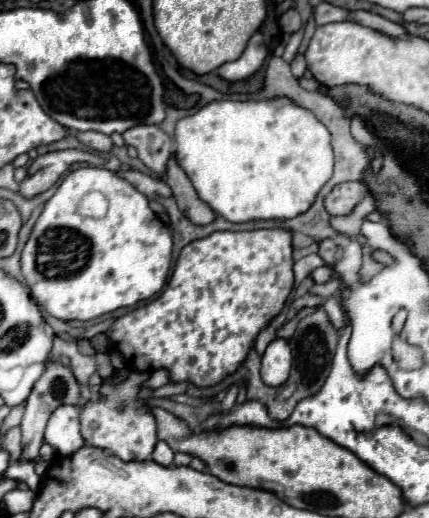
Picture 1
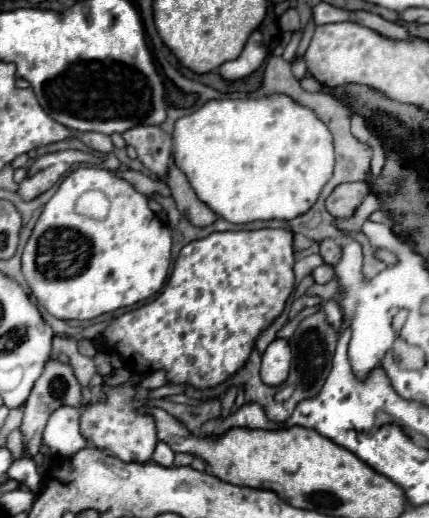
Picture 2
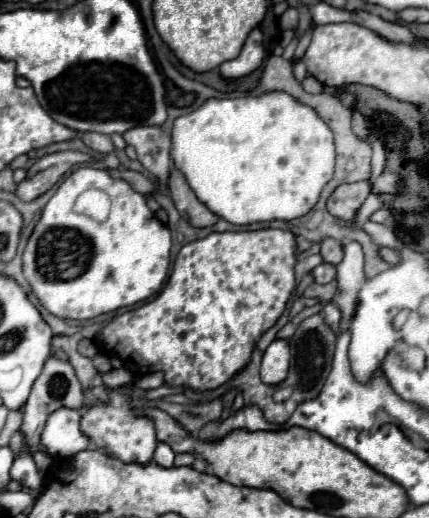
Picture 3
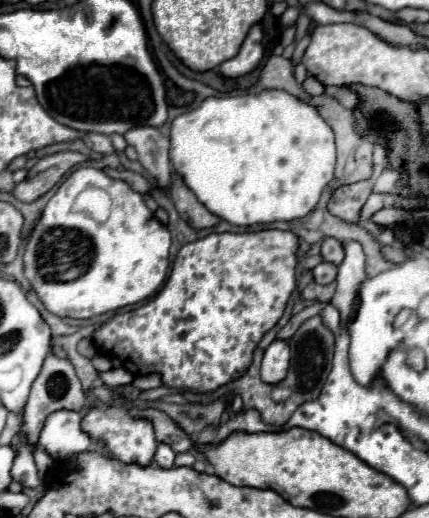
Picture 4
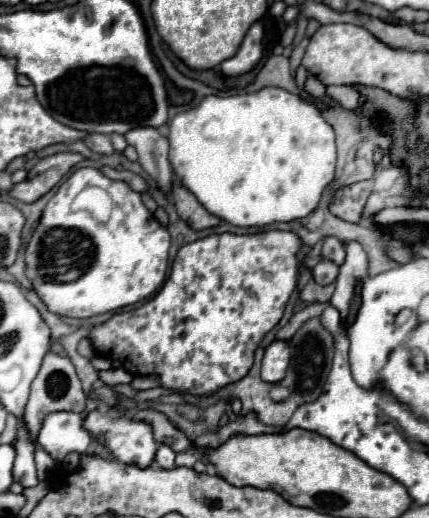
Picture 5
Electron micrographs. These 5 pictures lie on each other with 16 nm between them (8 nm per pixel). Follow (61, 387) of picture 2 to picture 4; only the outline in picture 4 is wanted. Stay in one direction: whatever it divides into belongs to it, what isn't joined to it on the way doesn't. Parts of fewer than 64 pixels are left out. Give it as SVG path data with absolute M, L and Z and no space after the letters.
M48 354L42 366L40 376L32 384L30 398L24 406L24 420L22 420L22 430L26 434L26 442L30 446L38 446L38 436L44 426L44 420L48 414L60 410L60 408L72 408L72 410L82 410L84 408L84 390L82 384L74 372L74 366L66 358L58 358L56 354Z

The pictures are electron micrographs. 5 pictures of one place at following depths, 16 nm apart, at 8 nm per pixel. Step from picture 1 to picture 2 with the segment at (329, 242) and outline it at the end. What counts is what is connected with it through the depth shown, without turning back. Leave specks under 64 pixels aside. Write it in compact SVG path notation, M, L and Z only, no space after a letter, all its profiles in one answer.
M326 238L326 240L320 242L320 256L324 258L326 264L332 264L334 266L338 262L338 254L340 254L340 246L338 246L336 240Z

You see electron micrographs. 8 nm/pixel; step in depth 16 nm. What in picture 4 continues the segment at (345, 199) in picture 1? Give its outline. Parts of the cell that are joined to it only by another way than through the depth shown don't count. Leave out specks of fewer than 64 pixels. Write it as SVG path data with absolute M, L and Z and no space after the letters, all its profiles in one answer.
M372 180L344 184L344 186L336 188L328 200L330 214L334 214L336 218L340 218L344 222L356 222L358 212L360 212L362 204L366 202L366 198L372 190L374 190Z

